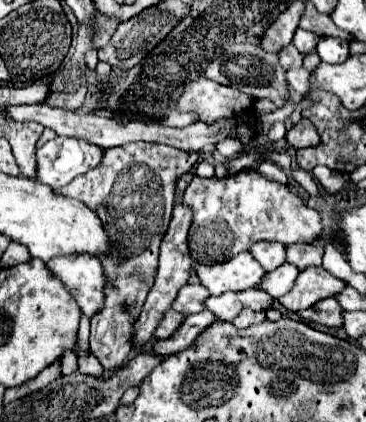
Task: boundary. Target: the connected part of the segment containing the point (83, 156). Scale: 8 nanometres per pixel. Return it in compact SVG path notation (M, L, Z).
M57 136L37 148L37 180L41 184L61 188L75 176L85 174L103 158L103 148L81 138Z

